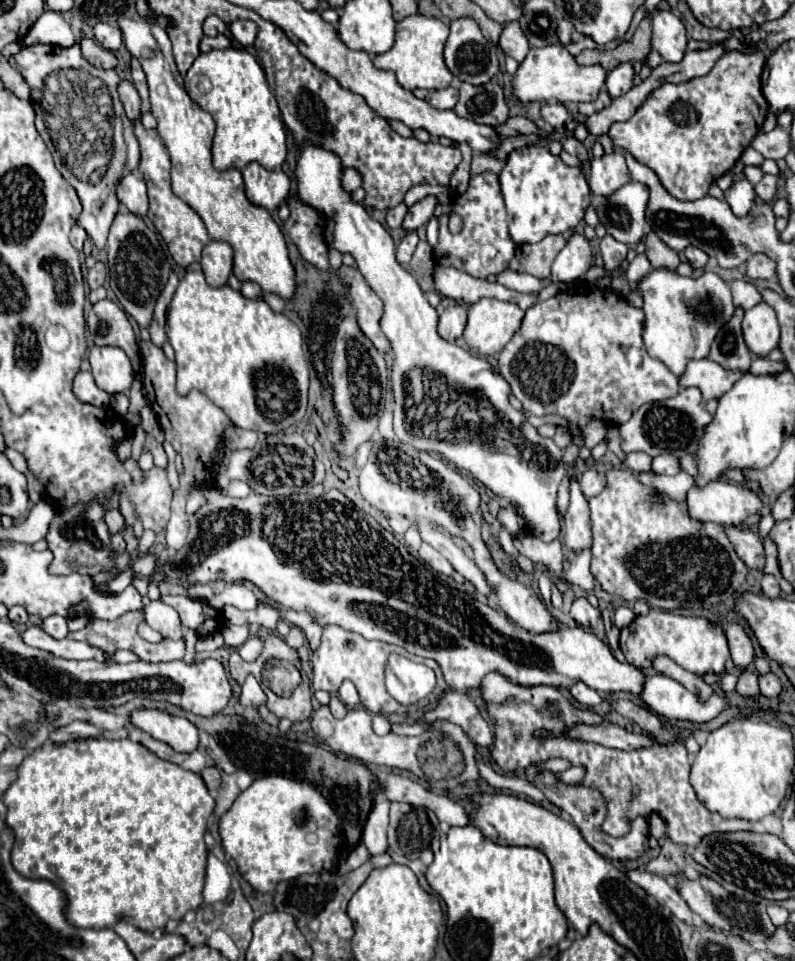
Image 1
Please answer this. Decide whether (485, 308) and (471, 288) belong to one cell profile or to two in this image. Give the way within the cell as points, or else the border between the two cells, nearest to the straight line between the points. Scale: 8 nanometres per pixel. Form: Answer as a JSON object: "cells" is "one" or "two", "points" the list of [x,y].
{"cells":"two","points":[[468,305],[472,305],[472,303],[476,303],[476,301],[484,297],[496,298],[516,303],[525,312]]}

